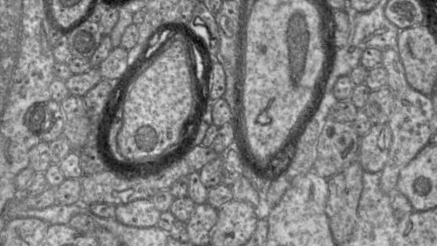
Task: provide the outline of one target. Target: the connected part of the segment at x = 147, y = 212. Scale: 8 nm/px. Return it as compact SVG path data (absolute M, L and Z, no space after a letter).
M137 199L115 208L115 219L118 222L138 228L157 226L160 214L151 199Z

